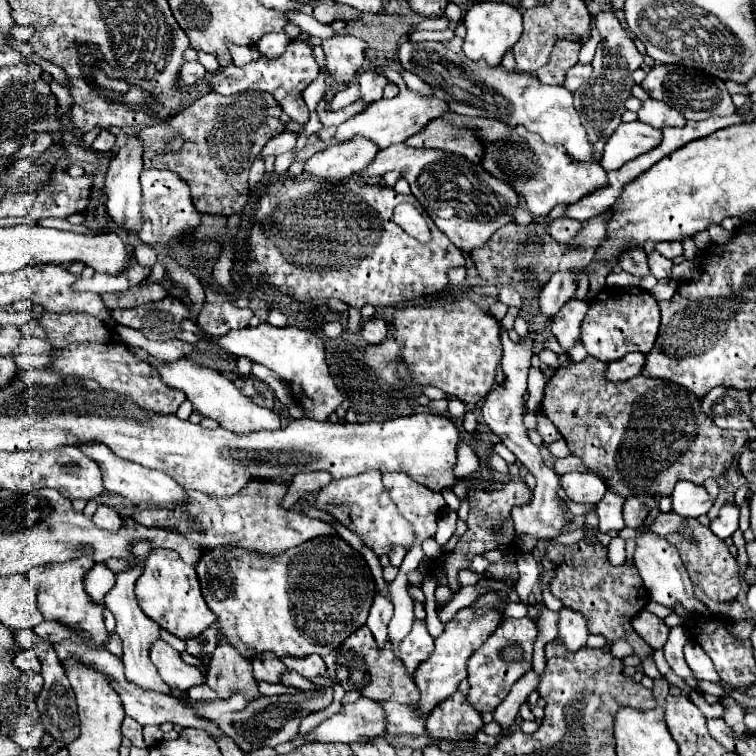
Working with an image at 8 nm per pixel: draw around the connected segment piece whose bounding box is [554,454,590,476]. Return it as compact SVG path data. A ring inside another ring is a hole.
M566 456L566 458L562 458L562 460L556 460L556 466L554 466L554 470L562 476L562 474L566 474L566 472L570 472L570 470L576 470L576 472L590 472L586 466L584 466L584 462L578 458L578 456Z

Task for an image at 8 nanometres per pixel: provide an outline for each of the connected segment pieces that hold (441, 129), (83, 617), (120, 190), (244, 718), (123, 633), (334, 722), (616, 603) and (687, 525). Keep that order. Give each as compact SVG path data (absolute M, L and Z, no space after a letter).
M436 118L422 132L406 140L408 146L414 148L440 148L466 156L470 162L478 162L484 158L484 144L472 136L472 132L460 132L460 128L452 128L448 120Z
M88 550L86 556L68 560L64 564L36 566L28 572L28 576L30 576L30 582L32 582L36 596L38 596L38 610L42 612L42 616L46 620L60 620L60 624L68 624L68 628L80 628L80 632L86 632L88 638L96 646L102 646L108 638L108 632L106 632L106 626L102 620L104 606L94 604L82 586L82 578L92 568L92 564L94 564L94 560L92 560L90 550Z
M128 134L126 144L122 144L110 160L110 166L106 172L106 184L104 184L106 208L108 208L112 222L126 230L132 230L132 232L138 232L142 226L142 216L140 216L142 190L140 190L140 182L138 182L138 176L142 172L142 152L144 152L142 140L136 134Z
M320 688L318 692L302 692L296 696L260 696L258 700L246 700L236 694L228 700L212 700L212 702L192 702L192 708L200 712L206 720L216 722L216 726L230 736L244 752L252 752L264 746L278 746L282 742L292 740L298 732L298 724L302 716L310 712L318 712L332 702L332 688Z
M146 542L134 546L136 558L132 558L130 562L136 564L136 566L116 574L116 584L114 584L112 592L106 594L106 608L114 614L114 618L116 618L116 634L124 642L124 656L122 656L122 660L124 660L124 666L126 666L126 678L132 680L134 684L142 686L142 688L152 688L156 692L170 692L170 688L160 680L160 676L158 676L158 672L156 672L156 668L154 668L154 664L150 662L150 656L148 656L154 640L160 638L160 628L156 624L152 624L152 620L140 610L140 606L136 602L136 596L134 596L134 584L136 584L138 576L142 574L142 564L146 560L148 548L150 546Z
M358 698L354 704L342 706L340 714L322 722L318 728L304 736L296 736L292 742L302 746L306 742L364 742L368 736L380 736L384 732L384 708L380 702Z
M580 540L568 546L568 552L568 558L564 558L564 564L556 568L556 576L550 582L552 594L560 598L566 608L582 612L588 618L588 628L592 634L602 634L608 642L626 640L634 648L634 654L640 658L652 654L652 648L630 626L630 620L640 610L644 610L650 600L648 590L636 572L636 566L628 562L622 566L612 566L606 546L588 544L588 540Z
M660 512L656 520L650 524L652 532L664 536L670 544L674 544L680 552L680 558L690 574L690 580L700 586L708 598L712 600L734 600L740 592L740 568L736 558L728 552L728 546L706 526L702 526L696 518L682 518L676 512Z

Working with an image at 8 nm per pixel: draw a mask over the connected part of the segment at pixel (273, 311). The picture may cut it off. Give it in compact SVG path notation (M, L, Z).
M270 306L270 312L268 312L266 322L270 322L272 326L286 326L286 324L288 324L286 316L280 312L280 308L278 308L278 306Z

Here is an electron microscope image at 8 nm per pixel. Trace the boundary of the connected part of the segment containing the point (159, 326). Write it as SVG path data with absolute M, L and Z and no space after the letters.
M166 296L160 302L144 304L144 308L112 310L112 318L128 328L142 332L148 340L172 340L182 330L180 322L190 318L190 310L180 298Z

